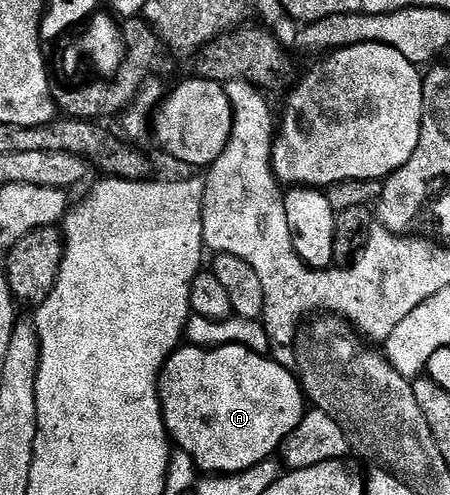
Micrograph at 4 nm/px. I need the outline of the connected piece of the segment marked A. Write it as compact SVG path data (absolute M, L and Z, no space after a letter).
M187 343L163 364L159 373L159 402L167 435L178 452L189 455L196 470L207 475L244 473L274 458L283 440L303 422L305 398L298 376L282 360L271 359L243 345L216 345L206 350Z

